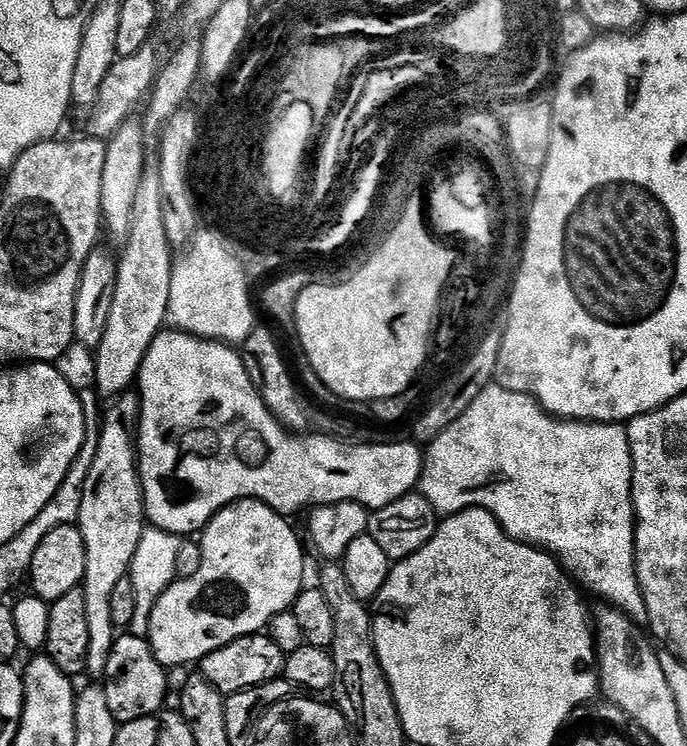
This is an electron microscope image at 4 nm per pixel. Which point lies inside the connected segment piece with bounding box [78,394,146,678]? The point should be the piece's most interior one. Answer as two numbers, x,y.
112,518

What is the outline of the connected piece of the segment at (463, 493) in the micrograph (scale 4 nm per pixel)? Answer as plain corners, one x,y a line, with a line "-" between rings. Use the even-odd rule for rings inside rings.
493,382
474,398
470,410
454,426
442,430
427,445
418,492
444,518
468,508
486,510
506,535
551,553
563,569
580,564
579,583
609,600
609,605
624,613
633,624
640,626
647,621
646,602
636,573
632,455
623,423
598,424
549,416
533,396
511,392

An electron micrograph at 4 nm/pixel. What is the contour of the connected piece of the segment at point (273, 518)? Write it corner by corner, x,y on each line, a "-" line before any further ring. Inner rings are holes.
238,500
213,516
198,540
202,550
202,566
198,574
173,582
162,598
158,598
150,614
146,639
165,670
180,668
183,664
195,665
204,660
206,654
238,638
263,633
275,616
291,609
306,584
304,548
295,530
284,520
287,519
281,513
260,500

